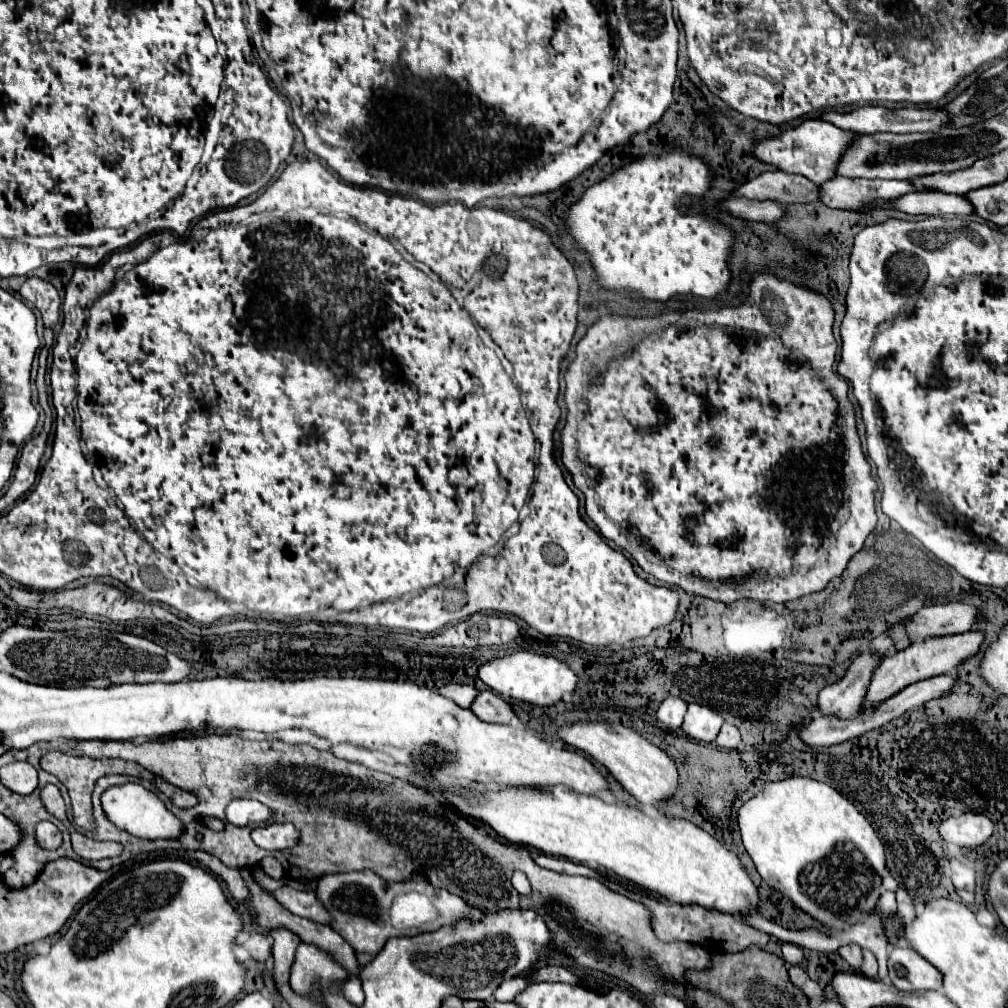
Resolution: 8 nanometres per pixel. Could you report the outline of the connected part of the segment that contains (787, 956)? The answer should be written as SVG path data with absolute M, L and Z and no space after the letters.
M783 943L781 950L785 962L788 962L790 965L799 965L804 960L804 953L800 946Z

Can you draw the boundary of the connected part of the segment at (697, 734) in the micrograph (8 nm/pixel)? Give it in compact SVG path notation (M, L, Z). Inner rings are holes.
M690 704L682 730L686 732L688 738L692 738L696 742L712 744L716 740L716 734L720 732L722 724L724 724L724 720L718 712L710 710L708 706L702 706L702 704Z

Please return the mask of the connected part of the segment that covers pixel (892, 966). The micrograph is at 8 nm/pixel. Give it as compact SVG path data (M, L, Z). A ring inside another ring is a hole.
M892 948L888 954L888 972L898 990L916 992L942 988L940 970L932 968L930 962L924 962L912 948Z

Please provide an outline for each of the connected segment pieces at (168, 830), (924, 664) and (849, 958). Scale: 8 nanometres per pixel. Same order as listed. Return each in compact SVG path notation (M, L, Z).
M126 782L122 786L112 786L102 796L102 806L108 818L122 830L132 836L146 838L146 840L164 840L164 838L178 838L182 834L182 822L166 810L164 802L142 784Z
M964 632L964 634L956 634L956 636L926 638L920 642L914 642L912 646L908 646L908 650L902 650L900 654L892 654L888 658L884 658L880 662L880 666L872 672L868 692L864 696L860 712L874 710L884 700L892 698L894 694L898 694L900 690L904 690L906 686L910 686L914 682L920 682L920 680L926 680L932 676L940 676L940 674L950 674L952 670L956 670L958 664L962 664L964 660L978 654L982 642L984 642L984 632Z
M842 946L838 950L838 954L854 968L854 970L860 970L862 966L862 948L860 946Z

